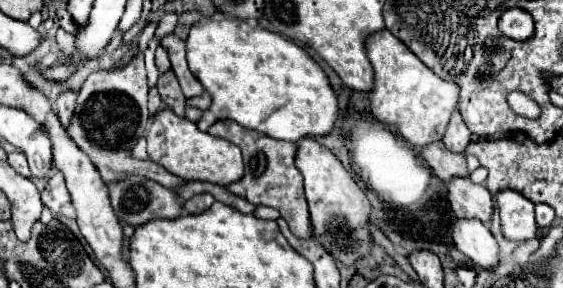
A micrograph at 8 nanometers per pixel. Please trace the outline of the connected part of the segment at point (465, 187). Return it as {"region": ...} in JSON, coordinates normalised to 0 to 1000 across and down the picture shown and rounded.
{"region":[[[801,618],[790,632],[794,694],[812,757],[851,757],[854,771],[869,771],[879,729],[876,688],[858,639],[840,639],[833,618]]]}

